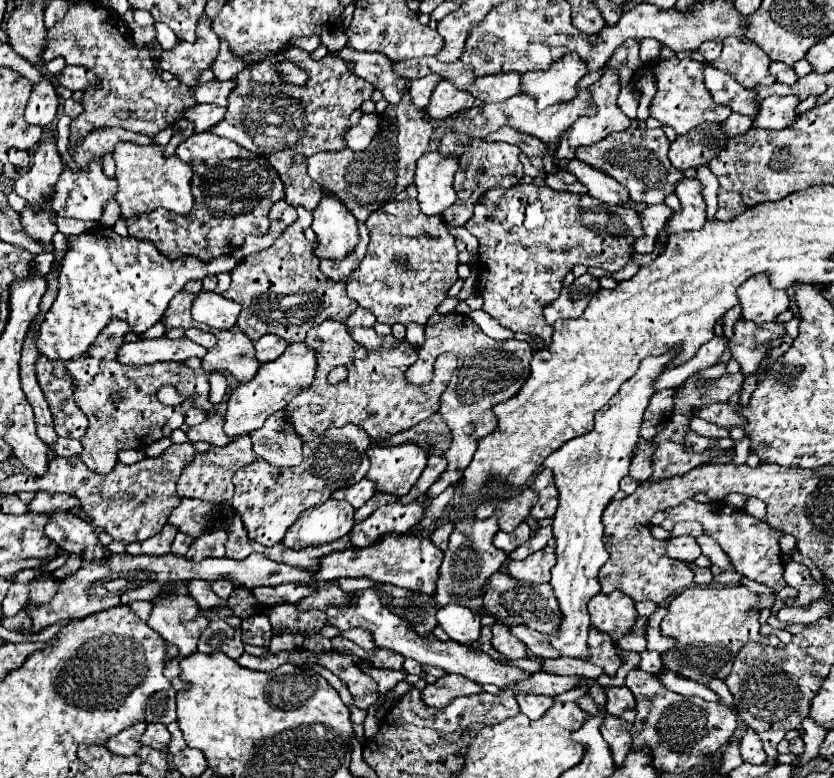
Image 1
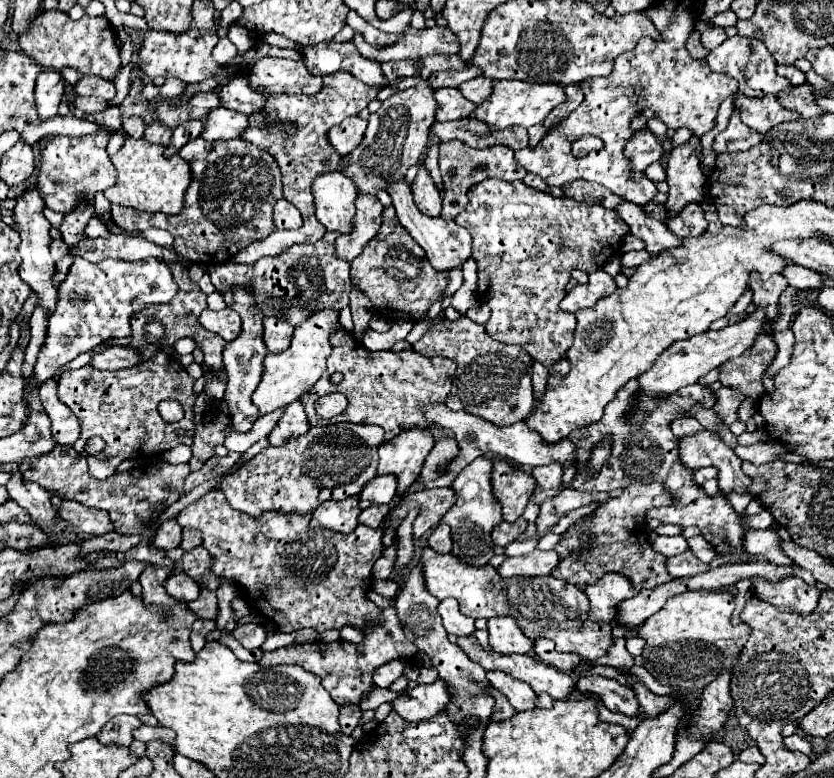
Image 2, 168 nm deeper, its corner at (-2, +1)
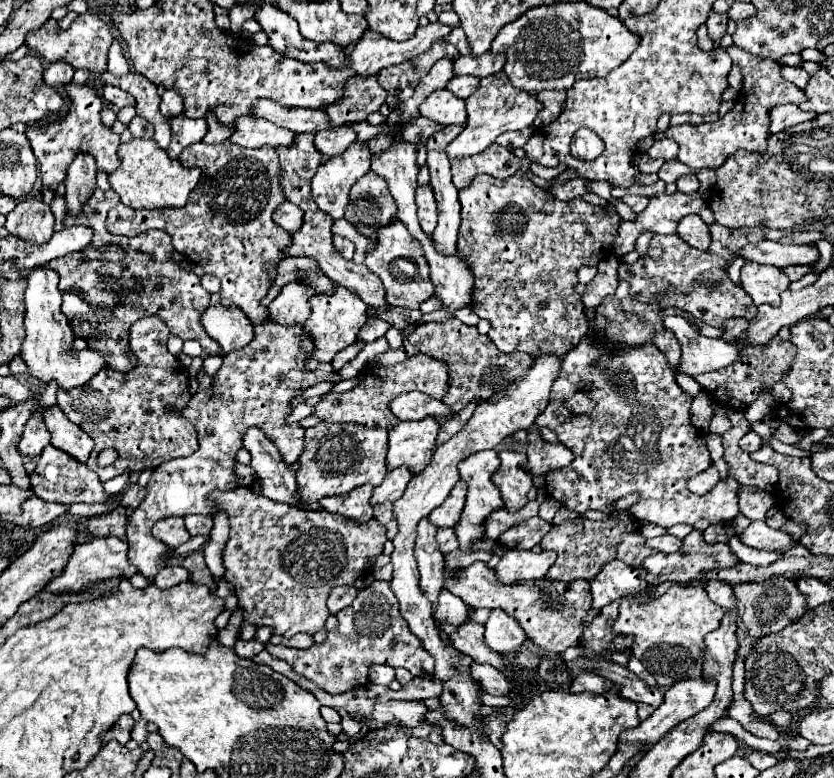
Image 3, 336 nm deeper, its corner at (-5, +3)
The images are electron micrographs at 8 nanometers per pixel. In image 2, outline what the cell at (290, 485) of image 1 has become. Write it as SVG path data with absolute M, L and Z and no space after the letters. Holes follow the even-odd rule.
M330 423L322 427L312 427L306 435L292 439L286 447L266 447L256 457L246 461L240 469L224 477L220 483L222 493L228 497L232 509L240 509L250 517L262 517L266 511L278 513L312 513L322 501L346 499L356 493L376 477L378 451L376 447L384 441L384 431L378 425L354 425L354 423Z

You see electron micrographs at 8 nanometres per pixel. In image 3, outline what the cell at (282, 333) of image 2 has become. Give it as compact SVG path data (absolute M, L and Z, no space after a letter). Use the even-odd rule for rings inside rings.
M287 283L269 305L269 319L275 323L303 325L309 319L309 299L313 295L313 287L305 287L305 283Z

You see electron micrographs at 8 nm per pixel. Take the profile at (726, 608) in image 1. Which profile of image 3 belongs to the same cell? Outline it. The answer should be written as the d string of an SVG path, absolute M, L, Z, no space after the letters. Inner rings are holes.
M671 585L667 593L655 599L623 599L619 605L619 617L613 623L617 635L633 635L633 655L645 665L645 669L655 677L659 687L671 687L681 679L697 679L703 665L703 637L721 625L725 609L715 605L703 587L683 587Z

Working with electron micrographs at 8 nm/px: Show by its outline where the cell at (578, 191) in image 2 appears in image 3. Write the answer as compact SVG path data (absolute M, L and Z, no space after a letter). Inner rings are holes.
M625 195L621 201L627 203L635 213L641 213L641 211L647 207L649 197L641 197L641 195Z

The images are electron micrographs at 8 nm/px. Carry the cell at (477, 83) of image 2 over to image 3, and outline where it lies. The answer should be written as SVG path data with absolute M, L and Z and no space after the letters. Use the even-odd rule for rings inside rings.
M453 77L447 83L447 89L453 95L457 95L459 99L467 99L477 89L477 83L479 83L479 79L473 79L473 77Z

